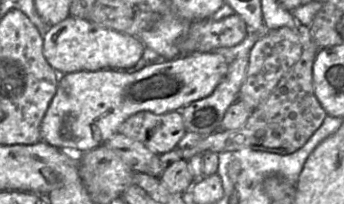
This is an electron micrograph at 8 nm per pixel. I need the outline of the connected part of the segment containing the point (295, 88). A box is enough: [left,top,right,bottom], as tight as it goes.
[159,51,327,172]

